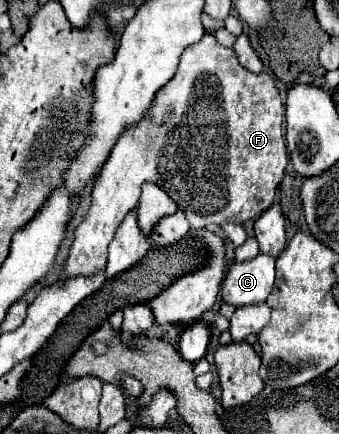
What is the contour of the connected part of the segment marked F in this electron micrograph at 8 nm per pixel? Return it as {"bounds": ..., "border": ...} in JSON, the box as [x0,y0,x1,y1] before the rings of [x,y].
{"bounds":[57,34,287,282],"border":[[[205,34],[197,44],[187,46],[181,54],[175,76],[157,92],[149,114],[143,120],[125,130],[111,150],[99,178],[91,192],[91,208],[83,222],[75,230],[71,252],[63,264],[63,272],[57,282],[73,276],[91,276],[103,272],[107,266],[107,246],[115,236],[123,216],[137,206],[139,188],[143,182],[155,182],[161,186],[185,212],[191,230],[201,230],[207,224],[243,224],[257,218],[275,202],[277,186],[287,168],[287,148],[283,140],[283,116],[285,106],[281,94],[267,72],[253,74],[243,68],[233,52],[217,44],[213,34]]]}

